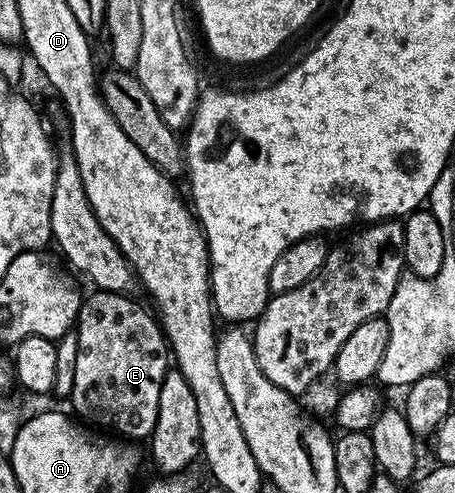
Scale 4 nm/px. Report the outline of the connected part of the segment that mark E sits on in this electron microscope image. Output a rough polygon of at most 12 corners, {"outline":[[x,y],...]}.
{"outline":[[91,292],[72,410],[149,438],[170,365],[157,318]]}

